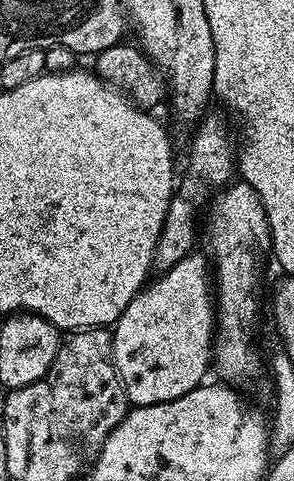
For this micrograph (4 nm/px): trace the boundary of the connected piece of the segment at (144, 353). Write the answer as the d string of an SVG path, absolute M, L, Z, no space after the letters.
M194 251L188 257L175 263L171 271L160 274L156 279L150 280L142 288L136 297L127 303L123 315L119 315L116 325L112 326L113 335L113 365L121 377L121 386L125 389L125 396L128 397L130 406L154 405L155 403L167 403L171 399L179 399L179 395L187 395L187 391L196 389L198 385L206 380L205 372L210 372L213 359L213 347L215 344L215 293L211 288L211 265L204 252Z

